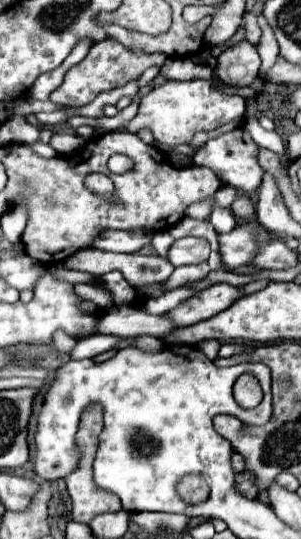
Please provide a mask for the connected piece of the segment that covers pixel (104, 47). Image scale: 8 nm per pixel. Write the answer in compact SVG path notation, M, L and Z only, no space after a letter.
M104 39L96 45L90 47L88 55L84 61L80 61L78 65L74 65L66 77L64 83L50 93L50 101L58 103L58 105L68 105L68 107L82 107L86 103L90 103L98 93L102 91L110 91L114 87L120 87L128 81L138 79L148 67L152 65L164 65L166 55L164 53L152 53L152 55L138 55L132 53L128 49L124 49L120 43L114 43L112 39Z

